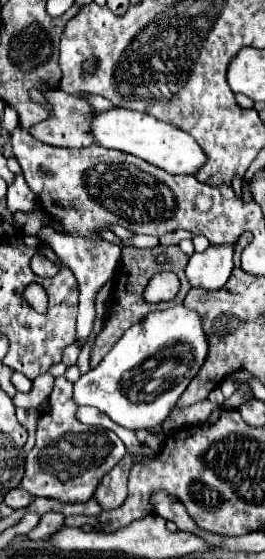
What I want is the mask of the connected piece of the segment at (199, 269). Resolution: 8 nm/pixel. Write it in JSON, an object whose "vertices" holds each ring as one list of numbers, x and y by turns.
{"vertices":[[233,245,231,247,207,247,203,253,193,253,185,274,192,287,217,290,223,287,233,269]]}

